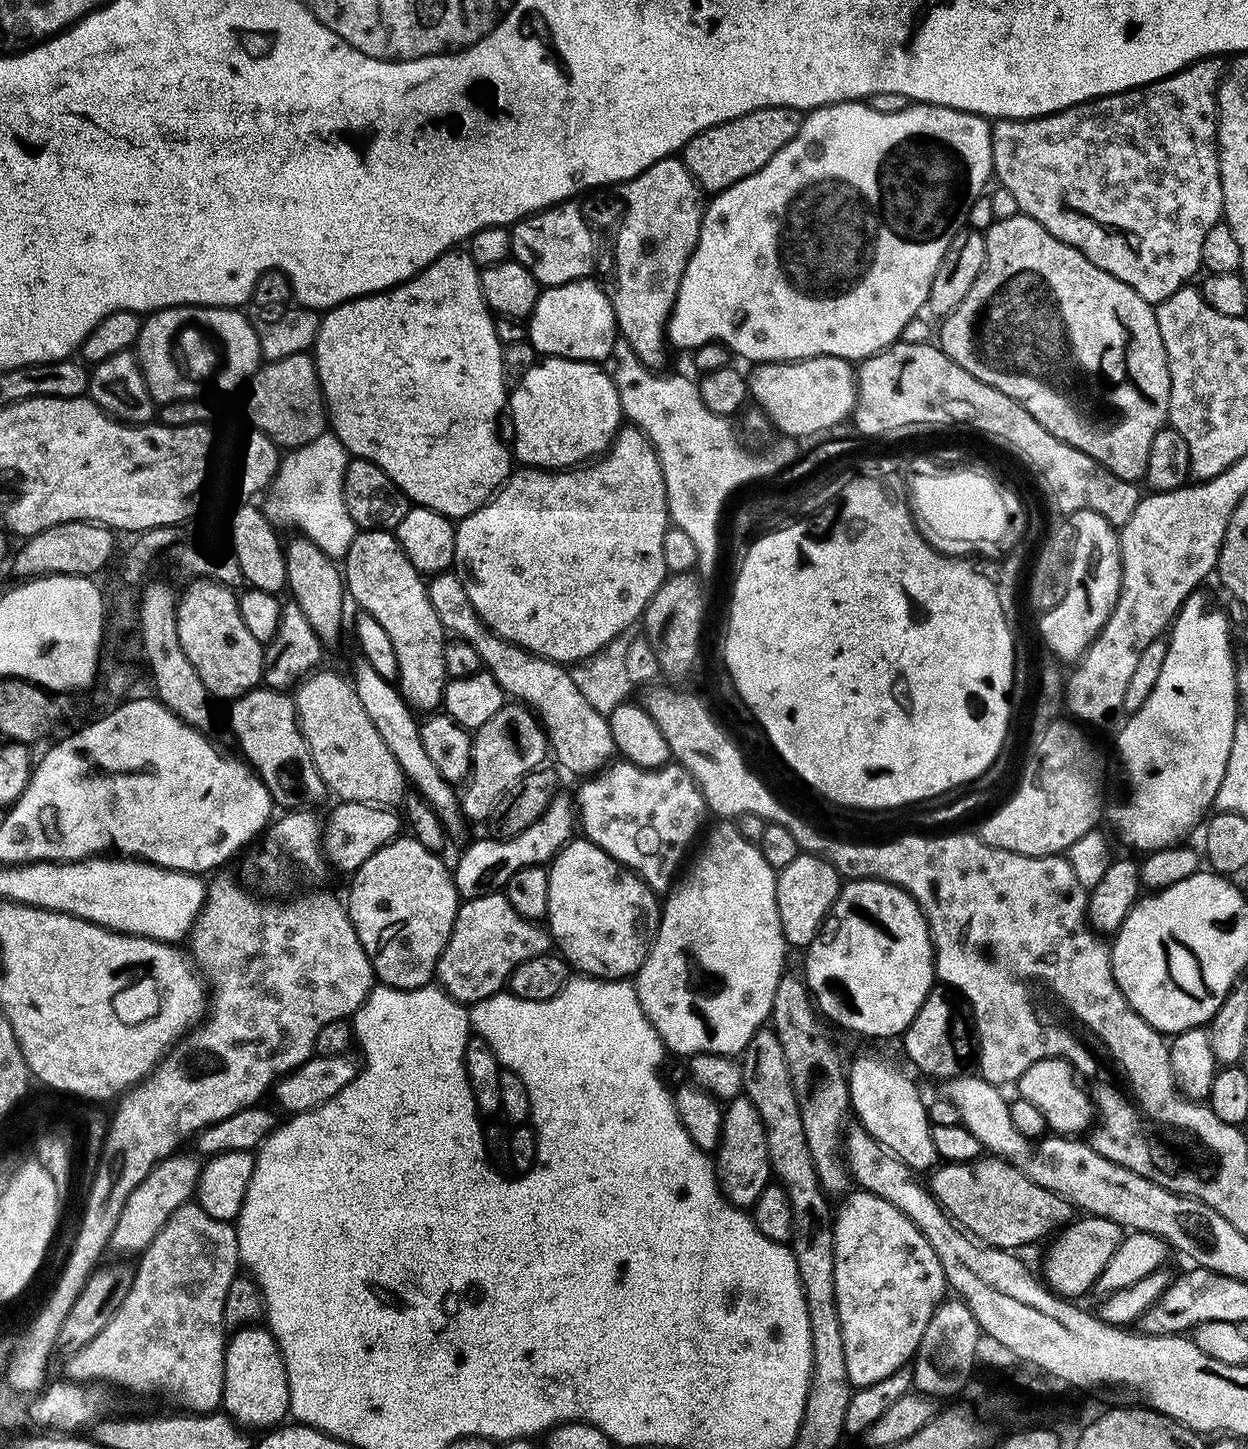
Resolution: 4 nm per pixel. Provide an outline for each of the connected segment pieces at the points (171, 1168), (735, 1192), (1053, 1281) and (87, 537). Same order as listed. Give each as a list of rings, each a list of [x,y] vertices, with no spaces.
[[[177,1151],[154,1165],[150,1174],[146,1174],[146,1178],[142,1178],[142,1182],[134,1186],[134,1190],[128,1195],[118,1214],[118,1222],[114,1226],[110,1241],[111,1251],[133,1252],[133,1254],[143,1252],[150,1246],[150,1242],[154,1242],[158,1230],[166,1226],[174,1210],[178,1210],[195,1197],[202,1164],[191,1151],[190,1153],[184,1151]]]
[[[743,1094],[727,1101],[723,1109],[720,1143],[714,1152],[714,1167],[720,1181],[720,1191],[737,1208],[751,1209],[758,1194],[762,1194],[764,1187],[770,1183],[772,1167],[766,1150],[766,1130],[754,1102],[750,1102]]]
[[[1087,1214],[1079,1218],[1059,1229],[1044,1256],[1043,1283],[1056,1295],[1065,1298],[1080,1298],[1076,1296],[1084,1296],[1088,1291],[1091,1293],[1095,1289],[1096,1280],[1102,1274],[1102,1270],[1106,1270],[1106,1262],[1110,1262],[1114,1250],[1118,1250],[1126,1235],[1122,1225],[1110,1218]]]
[[[75,520],[62,522],[58,526],[50,526],[50,530],[42,530],[38,534],[27,537],[24,544],[11,557],[12,568],[20,578],[37,576],[87,576],[95,577],[112,560],[116,552],[117,533],[105,528],[102,524],[94,524],[91,520]]]

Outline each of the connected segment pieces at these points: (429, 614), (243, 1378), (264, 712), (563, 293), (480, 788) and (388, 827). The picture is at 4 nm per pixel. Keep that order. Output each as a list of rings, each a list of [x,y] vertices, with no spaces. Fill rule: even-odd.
[[[377,528],[357,531],[350,550],[342,557],[342,575],[347,595],[351,599],[353,596],[363,611],[374,614],[386,634],[390,634],[398,658],[401,696],[421,713],[439,709],[444,699],[444,685],[450,680],[444,661],[446,633],[442,622],[438,622],[438,614],[434,614],[434,606],[430,606],[425,577],[406,558],[395,535]]]
[[[267,1327],[238,1328],[227,1337],[224,1346],[224,1399],[222,1408],[245,1430],[253,1430],[252,1428],[275,1429],[283,1421],[280,1419],[289,1415],[290,1386],[288,1385],[286,1366],[278,1342]]]
[[[252,688],[249,692],[231,701],[228,720],[232,723],[232,732],[240,743],[239,751],[243,759],[251,764],[266,790],[270,790],[273,801],[281,804],[281,809],[295,810],[308,800],[320,800],[326,796],[326,789],[306,746],[300,727],[296,725],[296,701],[288,692],[275,692],[273,688]]]
[[[585,278],[569,284],[553,284],[540,293],[531,316],[527,317],[527,340],[541,357],[557,356],[563,360],[604,362],[609,359],[618,339],[618,329],[612,297],[595,284],[595,279]]]
[[[519,702],[505,703],[504,707],[498,710],[498,714],[494,714],[494,718],[490,718],[490,722],[475,729],[474,735],[471,737],[471,745],[471,764],[458,799],[461,813],[467,819],[469,816],[470,819],[480,820],[480,822],[487,821],[488,816],[492,813],[492,807],[500,801],[502,794],[506,790],[510,790],[510,786],[514,786],[514,782],[518,782],[518,778],[541,767],[545,763],[544,755],[547,757],[550,752],[548,734],[544,730],[544,725],[525,705]]]
[[[349,800],[337,803],[335,806],[337,808],[329,814],[328,820],[326,816],[322,847],[327,863],[333,864],[340,872],[355,874],[362,866],[362,862],[370,858],[370,854],[382,850],[382,846],[386,846],[401,835],[402,816],[399,811]]]

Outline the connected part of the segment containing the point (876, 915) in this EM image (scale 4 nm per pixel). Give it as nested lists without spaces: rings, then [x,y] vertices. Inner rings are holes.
[[[848,880],[841,887],[834,906],[828,911],[828,916],[824,919],[824,925],[820,927],[820,933],[814,938],[814,942],[808,945],[803,956],[804,969],[802,969],[802,975],[804,983],[808,985],[808,991],[812,993],[817,1009],[829,1021],[832,1019],[834,1023],[841,1024],[846,1031],[857,1032],[860,1036],[877,1036],[880,1040],[886,1039],[887,1036],[903,1037],[904,1031],[910,1026],[910,1022],[914,1022],[914,1014],[918,1014],[918,1010],[922,1010],[922,1002],[926,1002],[926,998],[934,990],[934,985],[937,983],[932,935],[928,932],[928,923],[922,914],[922,910],[917,906],[909,892],[885,880]],[[836,980],[848,991],[852,1004],[836,1004]]]

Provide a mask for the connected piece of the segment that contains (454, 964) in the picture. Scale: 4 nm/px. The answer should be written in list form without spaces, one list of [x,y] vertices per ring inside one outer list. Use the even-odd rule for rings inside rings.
[[[503,891],[491,892],[482,898],[465,900],[457,908],[452,933],[436,964],[435,979],[452,999],[471,1006],[500,992],[522,962],[549,955],[553,948],[547,927],[522,918],[522,914],[510,906]]]

